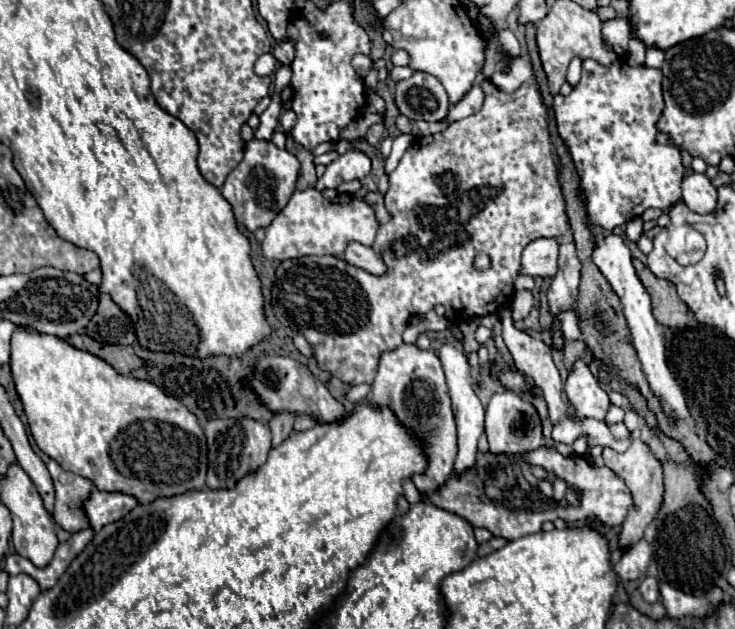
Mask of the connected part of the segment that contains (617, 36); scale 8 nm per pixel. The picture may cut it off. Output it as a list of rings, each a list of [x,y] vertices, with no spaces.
[[[615,18],[603,24],[603,38],[613,46],[613,50],[623,56],[629,42],[629,24],[625,18]]]

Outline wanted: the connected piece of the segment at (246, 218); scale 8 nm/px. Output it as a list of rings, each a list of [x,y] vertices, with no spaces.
[[[251,140],[245,144],[245,158],[237,164],[237,168],[227,176],[221,194],[231,204],[233,216],[237,220],[239,230],[255,232],[259,228],[267,228],[271,220],[285,208],[287,200],[295,192],[297,176],[299,176],[299,160],[287,150],[277,148],[267,140]]]

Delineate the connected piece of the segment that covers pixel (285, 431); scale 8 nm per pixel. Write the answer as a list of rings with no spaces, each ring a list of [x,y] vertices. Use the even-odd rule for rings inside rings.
[[[295,412],[273,414],[273,418],[269,420],[269,426],[273,432],[273,446],[279,446],[291,434],[293,422],[295,422]]]

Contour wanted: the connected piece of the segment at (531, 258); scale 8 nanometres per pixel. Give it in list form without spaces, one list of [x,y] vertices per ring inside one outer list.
[[[539,238],[533,240],[521,258],[521,274],[527,276],[541,276],[541,278],[555,278],[559,266],[559,244],[555,238]]]

